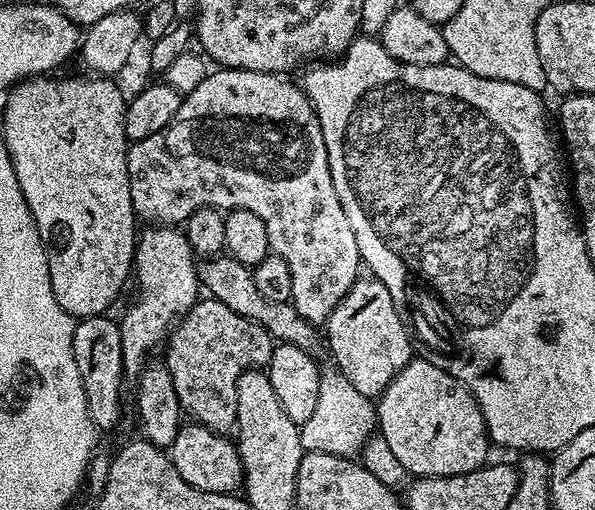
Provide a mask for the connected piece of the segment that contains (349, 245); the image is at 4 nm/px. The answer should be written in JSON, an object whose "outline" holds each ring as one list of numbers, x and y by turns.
{"outline":[[224,68,220,70,210,71,207,78,203,78,203,82,199,82,199,86,195,86,195,90,191,90,182,99,179,110,177,111,177,119,166,126,163,130,159,130,155,134,151,134,151,138,143,138,135,140,129,144,129,153,127,154,127,170,129,171,129,181,131,182,131,202,133,203,133,213,137,215,138,221,148,222,150,225,168,224,170,226,181,226,187,217,195,214,195,210,200,208,216,208,218,210,232,210,234,208,242,208,243,210,251,210,251,214,255,214,267,226,267,242,269,243,269,251,274,256,283,258,283,262,287,262,287,266,291,269,291,294,293,309,304,318,307,323,314,326,321,326,328,321,329,315,335,310,335,306,339,306,339,302,347,294,347,290,351,290,351,286,359,279,360,268,363,268,363,261,359,254,359,242,355,242,355,230,351,230,351,222,347,222,347,214,343,214,343,206,339,206,339,194,335,194,335,182,331,182,331,166,329,165,329,155,327,154,327,146,323,142,323,130,319,126,319,118,317,111,313,108,313,103,305,95,304,87,300,83,292,84,284,75,275,72,252,72,249,69]]}

